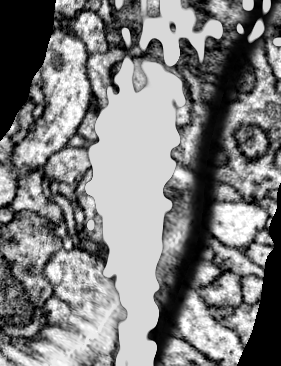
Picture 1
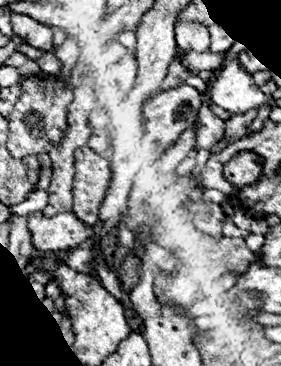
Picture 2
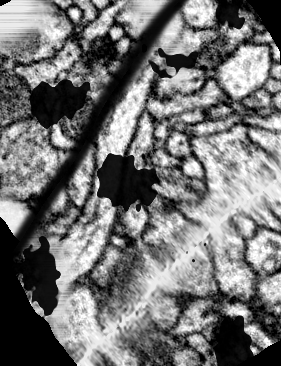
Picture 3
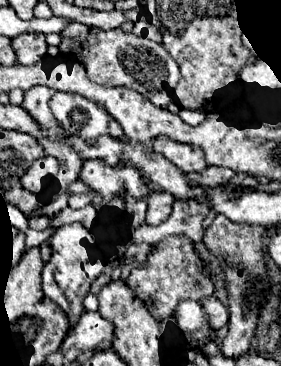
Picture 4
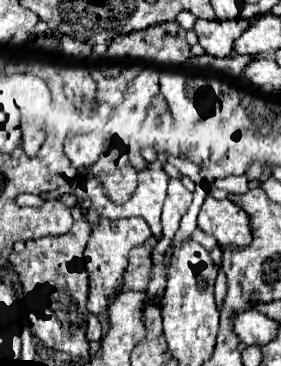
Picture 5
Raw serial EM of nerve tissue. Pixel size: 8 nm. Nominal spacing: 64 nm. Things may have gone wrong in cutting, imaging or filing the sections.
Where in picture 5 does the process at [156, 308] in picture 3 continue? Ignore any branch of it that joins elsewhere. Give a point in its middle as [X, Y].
[93, 327]

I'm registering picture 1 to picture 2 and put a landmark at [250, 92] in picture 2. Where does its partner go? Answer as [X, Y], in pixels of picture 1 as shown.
[253, 225]

